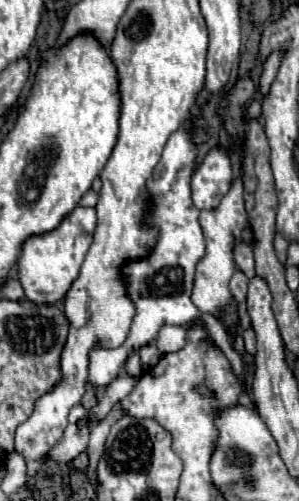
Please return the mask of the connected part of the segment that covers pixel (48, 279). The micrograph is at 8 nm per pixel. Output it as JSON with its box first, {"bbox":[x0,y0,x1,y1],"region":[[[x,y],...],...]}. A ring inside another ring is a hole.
{"bbox":[17,205,95,303],"region":[[[77,205],[63,221],[47,233],[31,235],[21,245],[21,255],[17,259],[17,279],[23,285],[25,297],[33,303],[57,303],[65,297],[71,283],[77,279],[83,259],[91,247],[95,231],[95,209]]]}

